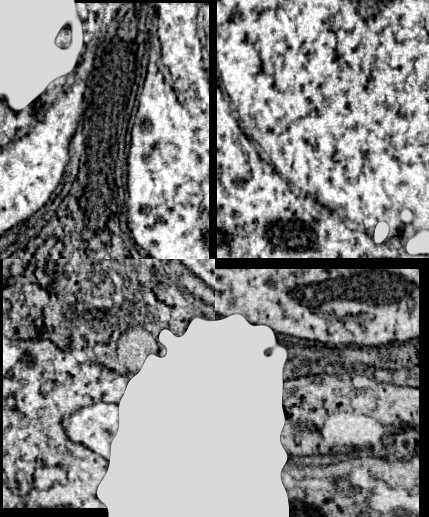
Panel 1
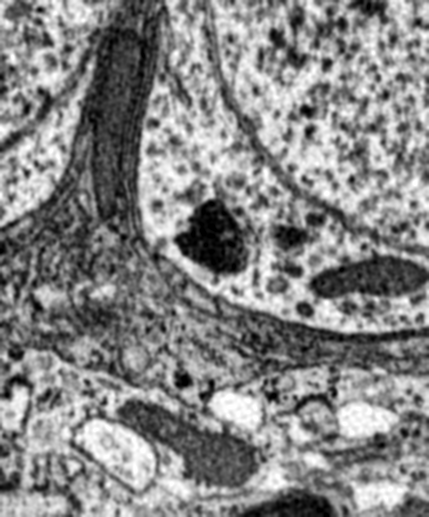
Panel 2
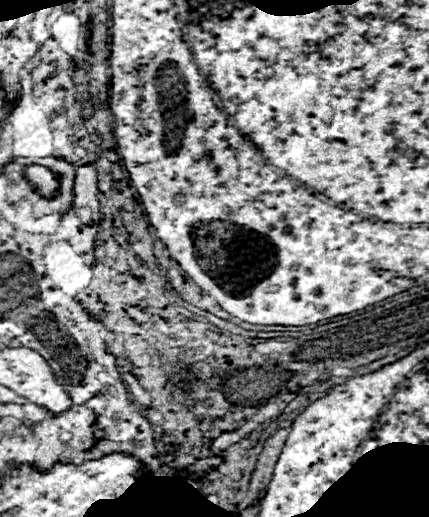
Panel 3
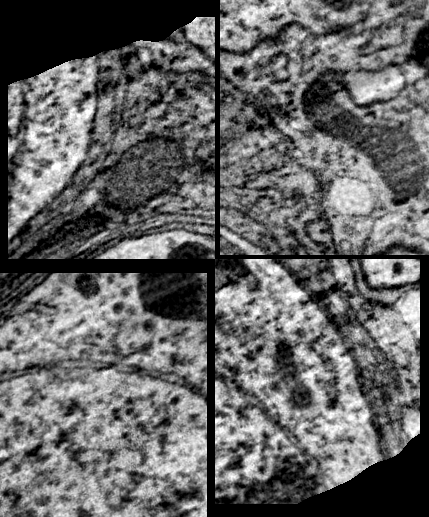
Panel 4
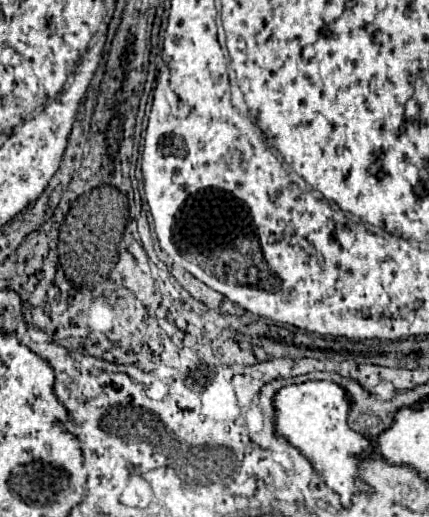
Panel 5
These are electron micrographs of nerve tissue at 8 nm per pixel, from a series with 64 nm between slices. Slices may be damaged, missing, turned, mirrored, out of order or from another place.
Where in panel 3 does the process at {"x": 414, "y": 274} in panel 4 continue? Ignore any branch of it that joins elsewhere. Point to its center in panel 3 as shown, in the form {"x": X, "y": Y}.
{"x": 41, "y": 179}

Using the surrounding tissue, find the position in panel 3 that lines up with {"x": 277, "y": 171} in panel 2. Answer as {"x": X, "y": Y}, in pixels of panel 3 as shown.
{"x": 291, "y": 184}

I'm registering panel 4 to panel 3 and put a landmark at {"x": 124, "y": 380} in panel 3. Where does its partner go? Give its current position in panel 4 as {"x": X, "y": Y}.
{"x": 265, "y": 111}

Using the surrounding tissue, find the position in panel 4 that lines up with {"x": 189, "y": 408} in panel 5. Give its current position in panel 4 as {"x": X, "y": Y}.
{"x": 340, "y": 164}

